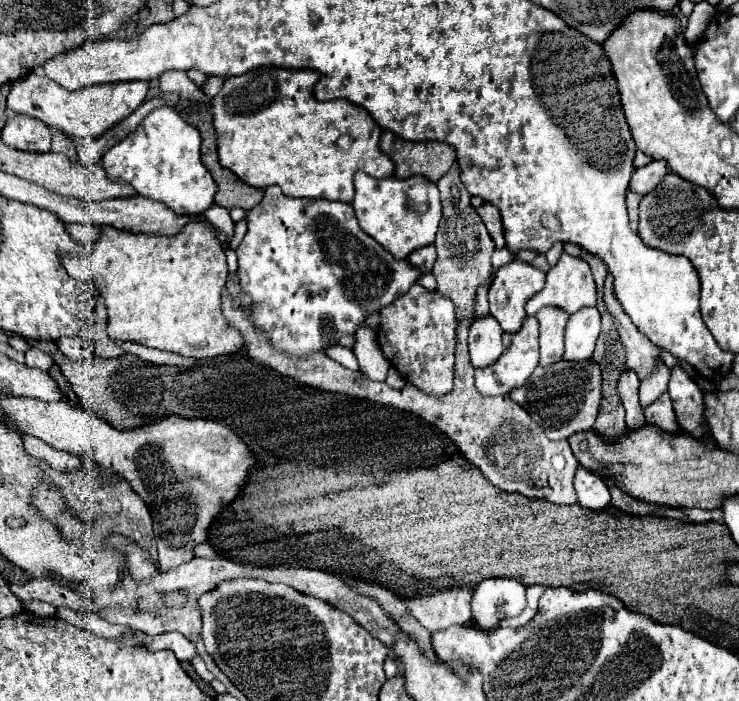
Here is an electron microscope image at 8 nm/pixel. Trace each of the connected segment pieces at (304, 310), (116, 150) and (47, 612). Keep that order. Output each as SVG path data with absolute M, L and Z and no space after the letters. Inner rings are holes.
M269 186L261 204L247 214L247 234L237 248L241 292L251 294L255 306L249 310L251 322L265 332L275 348L291 356L325 350L339 342L343 334L353 334L371 312L377 312L405 294L423 276L409 260L393 258L381 244L367 236L355 218L355 210L345 202L289 198L279 186Z
M155 108L123 142L115 144L101 160L109 180L129 182L141 196L167 204L177 214L201 216L213 206L217 186L201 164L201 136L173 108Z
M35 600L24 601L23 607L25 611L31 612L36 616L43 618L54 616L56 613L56 609L53 605L41 601Z

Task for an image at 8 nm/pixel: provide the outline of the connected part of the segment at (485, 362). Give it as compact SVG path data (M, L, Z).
M493 316L477 318L469 330L469 352L473 368L485 368L499 360L503 354L501 334L503 330Z

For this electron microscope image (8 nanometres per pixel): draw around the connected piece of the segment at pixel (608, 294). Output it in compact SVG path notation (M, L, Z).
M607 276L605 280L605 304L609 308L609 314L613 316L621 342L625 346L627 352L627 368L637 372L639 380L649 378L649 374L655 370L655 364L661 360L659 356L659 348L651 344L651 340L647 336L643 336L629 320L629 316L625 316L621 304L617 302L617 298L613 296L613 278Z

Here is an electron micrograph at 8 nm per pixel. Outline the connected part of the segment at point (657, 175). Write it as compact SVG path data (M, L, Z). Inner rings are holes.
M653 160L651 164L647 164L647 166L643 166L643 168L637 168L637 170L633 172L631 182L629 182L629 190L645 196L647 192L651 192L651 190L659 184L659 180L661 180L667 172L669 172L669 170L667 170L667 164L665 164L663 160L659 160L659 162Z

